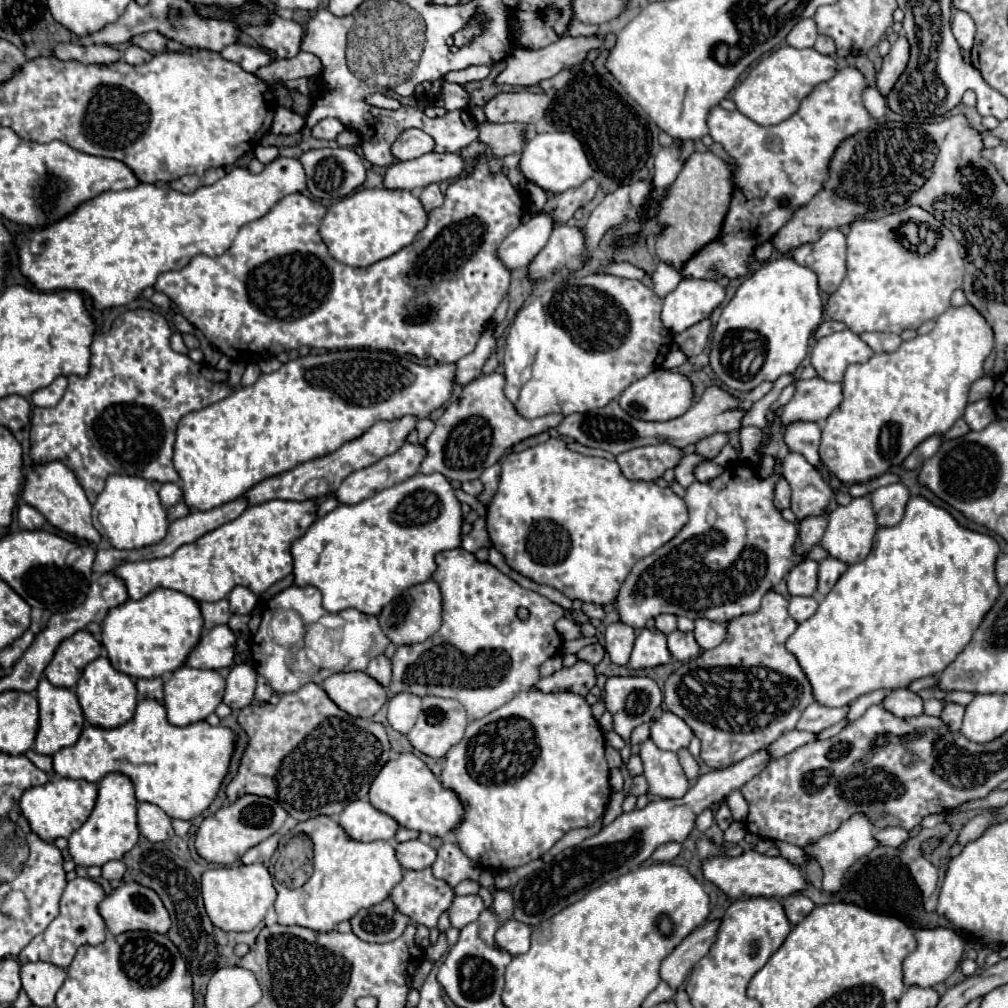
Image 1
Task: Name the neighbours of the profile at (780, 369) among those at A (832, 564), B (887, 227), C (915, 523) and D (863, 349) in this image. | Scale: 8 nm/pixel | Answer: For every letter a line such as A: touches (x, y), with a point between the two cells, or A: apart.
A: apart
B: touches (823, 308)
C: apart
D: touches (809, 350)

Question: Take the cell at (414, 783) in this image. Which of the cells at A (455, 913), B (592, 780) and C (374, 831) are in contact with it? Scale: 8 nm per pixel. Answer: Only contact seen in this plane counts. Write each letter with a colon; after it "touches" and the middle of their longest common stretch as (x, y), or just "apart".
A: apart
B: touches (458, 798)
C: touches (384, 813)

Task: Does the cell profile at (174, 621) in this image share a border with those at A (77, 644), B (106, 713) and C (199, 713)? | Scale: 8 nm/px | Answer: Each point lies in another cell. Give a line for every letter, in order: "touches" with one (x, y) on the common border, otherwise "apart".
A: touches (101, 645)
B: touches (116, 669)
C: touches (173, 670)

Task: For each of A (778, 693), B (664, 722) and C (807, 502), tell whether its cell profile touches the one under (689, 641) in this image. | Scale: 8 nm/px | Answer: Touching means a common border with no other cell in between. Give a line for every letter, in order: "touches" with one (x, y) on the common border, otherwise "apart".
A: touches (692, 658)
B: apart
C: apart

